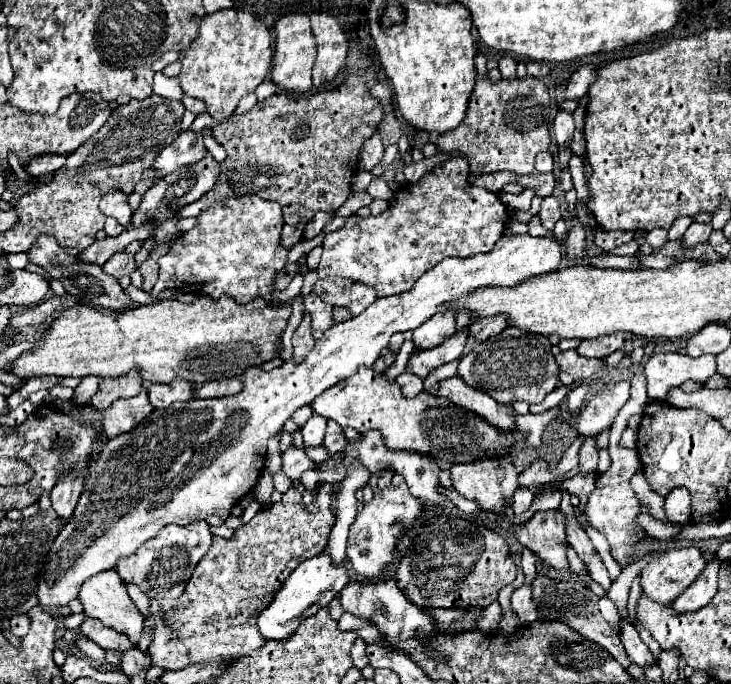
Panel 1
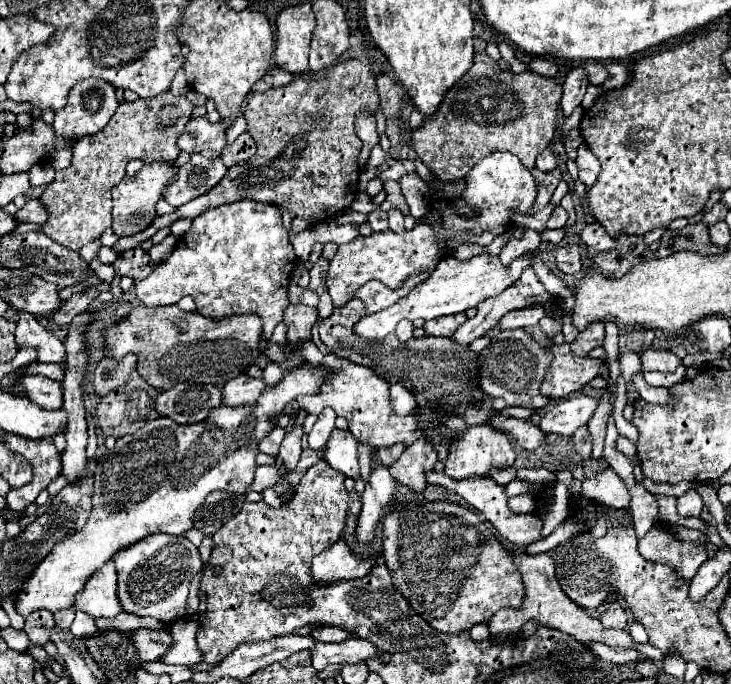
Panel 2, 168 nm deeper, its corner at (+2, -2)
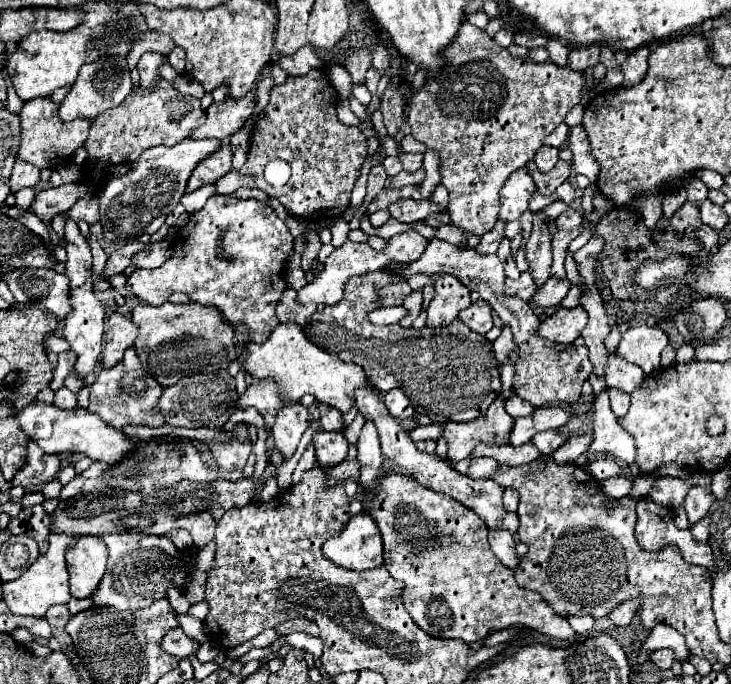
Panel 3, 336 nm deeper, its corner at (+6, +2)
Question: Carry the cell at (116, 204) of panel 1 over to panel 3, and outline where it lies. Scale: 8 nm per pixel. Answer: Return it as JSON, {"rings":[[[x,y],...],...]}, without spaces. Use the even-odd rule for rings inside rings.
{"rings":[[[185,137],[173,147],[147,149],[127,175],[111,179],[99,195],[99,223],[103,225],[103,237],[115,243],[135,243],[141,235],[153,235],[167,219],[167,215],[179,205],[193,167],[207,155],[221,149],[219,139],[191,139]]]}

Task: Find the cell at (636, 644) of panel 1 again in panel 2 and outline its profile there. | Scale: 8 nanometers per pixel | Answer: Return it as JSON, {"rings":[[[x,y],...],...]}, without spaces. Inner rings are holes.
{"rings":[[[555,549],[547,551],[547,553],[541,553],[541,555],[527,555],[527,553],[511,553],[511,555],[513,555],[513,561],[515,561],[517,569],[523,575],[525,599],[523,599],[521,607],[501,609],[489,619],[489,631],[491,631],[493,637],[515,635],[525,621],[537,619],[541,625],[551,627],[551,629],[559,629],[563,633],[569,633],[581,643],[605,643],[607,647],[613,647],[613,649],[633,649],[633,639],[625,629],[621,629],[621,631],[619,629],[603,629],[601,623],[595,617],[591,617],[583,607],[577,607],[561,591],[561,585],[557,583],[557,575],[555,575],[555,557],[557,557]]]}

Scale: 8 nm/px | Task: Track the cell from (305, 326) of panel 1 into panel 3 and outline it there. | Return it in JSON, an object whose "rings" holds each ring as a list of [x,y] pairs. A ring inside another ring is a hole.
{"rings":[[[285,289],[279,303],[277,303],[277,319],[279,321],[295,321],[299,325],[305,325],[305,319],[309,319],[317,305],[315,303],[307,303],[307,305],[299,305],[295,303],[295,297],[297,297],[297,291],[295,289]]]}

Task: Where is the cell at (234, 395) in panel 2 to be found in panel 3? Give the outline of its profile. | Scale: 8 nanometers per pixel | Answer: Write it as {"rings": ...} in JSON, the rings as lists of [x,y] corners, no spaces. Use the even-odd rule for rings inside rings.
{"rings":[[[261,379],[261,381],[255,381],[253,385],[249,385],[247,391],[239,397],[237,409],[255,407],[271,425],[275,421],[277,407],[283,403],[285,403],[285,399],[279,395],[277,383],[273,383],[273,379]]]}

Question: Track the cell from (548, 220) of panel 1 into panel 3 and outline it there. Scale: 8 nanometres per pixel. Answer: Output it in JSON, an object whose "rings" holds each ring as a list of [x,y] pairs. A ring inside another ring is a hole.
{"rings":[[[571,207],[563,215],[559,215],[555,219],[555,227],[557,229],[577,229],[581,225],[583,225],[583,215],[577,213],[577,211],[573,211]]]}

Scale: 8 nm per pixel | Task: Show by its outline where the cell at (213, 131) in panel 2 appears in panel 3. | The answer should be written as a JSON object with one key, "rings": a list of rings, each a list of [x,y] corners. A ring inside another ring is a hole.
{"rings":[[[257,83],[253,85],[253,91],[241,99],[225,99],[219,103],[213,103],[207,109],[207,121],[199,129],[191,133],[193,139],[225,139],[227,135],[241,129],[241,125],[251,117],[255,107],[255,91]]]}

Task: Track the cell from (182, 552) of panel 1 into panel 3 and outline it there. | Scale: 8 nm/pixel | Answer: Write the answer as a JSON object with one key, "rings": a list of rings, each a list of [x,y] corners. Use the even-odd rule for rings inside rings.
{"rings":[[[111,533],[103,537],[109,547],[107,571],[101,579],[101,585],[91,595],[95,605],[125,609],[143,609],[149,603],[167,595],[167,587],[173,583],[173,577],[179,573],[179,549],[167,539],[145,533]]]}

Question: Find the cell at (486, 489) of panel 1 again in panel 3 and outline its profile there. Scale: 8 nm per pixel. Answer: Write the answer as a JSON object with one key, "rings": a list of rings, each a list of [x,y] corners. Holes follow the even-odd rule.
{"rings":[[[505,395],[495,399],[487,413],[467,423],[445,423],[443,437],[449,441],[449,459],[453,463],[467,459],[477,443],[507,443],[513,417],[505,411]]]}

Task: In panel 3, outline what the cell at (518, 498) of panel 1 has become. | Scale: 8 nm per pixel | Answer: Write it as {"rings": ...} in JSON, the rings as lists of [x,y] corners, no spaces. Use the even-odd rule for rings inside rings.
{"rings":[[[505,489],[505,493],[503,493],[503,507],[505,507],[507,511],[517,511],[517,505],[519,505],[519,495],[517,495],[517,491]]]}

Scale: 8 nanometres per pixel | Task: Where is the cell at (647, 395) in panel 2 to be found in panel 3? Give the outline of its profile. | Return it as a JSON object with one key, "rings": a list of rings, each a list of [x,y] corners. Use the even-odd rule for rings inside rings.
{"rings":[[[617,351],[607,353],[607,357],[609,357],[609,361],[605,365],[607,387],[617,387],[621,391],[633,391],[635,387],[639,387],[643,383],[645,373],[641,367],[629,363],[621,355],[617,355]]]}

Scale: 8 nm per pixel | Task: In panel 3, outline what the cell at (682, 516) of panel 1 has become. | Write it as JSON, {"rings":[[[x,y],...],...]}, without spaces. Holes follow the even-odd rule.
{"rings":[[[695,485],[695,487],[687,493],[687,499],[685,499],[685,503],[683,503],[683,507],[685,507],[685,511],[687,511],[687,517],[689,517],[689,525],[695,525],[697,521],[701,521],[701,519],[709,513],[711,503],[713,503],[711,491]]]}

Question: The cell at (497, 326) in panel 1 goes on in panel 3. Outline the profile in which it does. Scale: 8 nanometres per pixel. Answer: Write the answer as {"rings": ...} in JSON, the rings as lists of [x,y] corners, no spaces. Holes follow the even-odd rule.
{"rings":[[[551,277],[541,291],[535,293],[535,297],[531,301],[535,301],[539,307],[547,309],[547,307],[557,307],[563,297],[567,295],[567,291],[571,289],[571,283],[567,279],[557,279],[557,277]]]}

